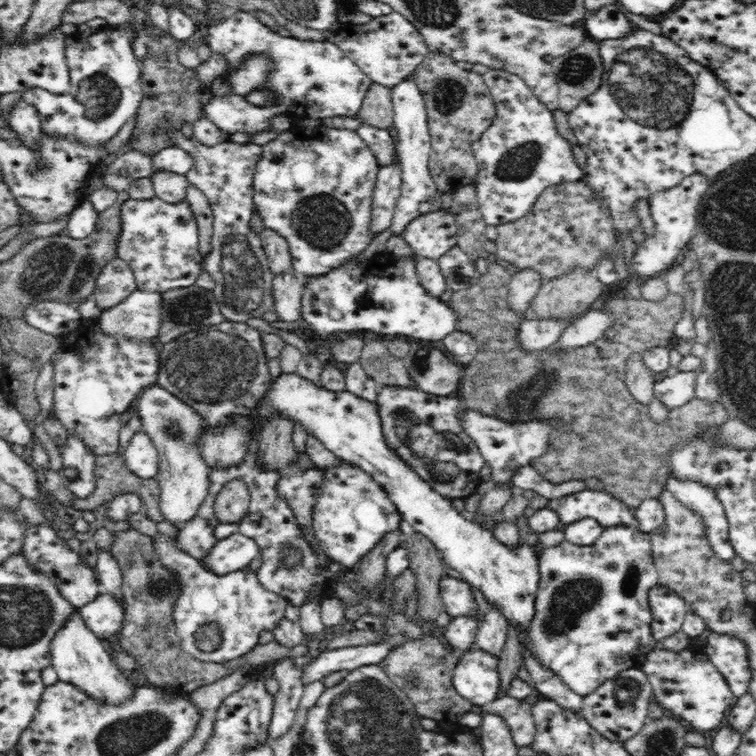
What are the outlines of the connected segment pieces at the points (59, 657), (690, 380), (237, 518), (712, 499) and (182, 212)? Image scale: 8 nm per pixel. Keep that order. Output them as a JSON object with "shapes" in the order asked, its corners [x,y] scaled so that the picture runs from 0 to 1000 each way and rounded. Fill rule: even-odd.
{"shapes":[[[[93,807],[85,825],[69,843],[65,865],[67,880],[74,886],[79,901],[101,906],[132,927],[153,933],[155,927],[164,927],[165,922],[171,921],[171,913],[177,909],[177,902],[172,899],[169,892],[156,884],[148,872],[142,848],[116,831],[103,807]]],[[[918,491],[892,492],[865,509],[865,524],[881,540],[897,540],[918,526],[917,509],[921,504]]],[[[307,635],[292,647],[284,663],[284,683],[290,692],[319,692],[328,679],[331,649],[320,635]]],[[[882,635],[880,647],[915,676],[929,681],[933,708],[946,734],[955,741],[966,741],[974,735],[968,718],[963,714],[964,690],[959,684],[958,671],[947,660],[944,651],[925,639]]],[[[208,259],[198,265],[172,262],[159,275],[159,286],[163,307],[153,336],[173,351],[180,381],[214,388],[257,377],[266,360],[267,335],[263,332],[261,291],[245,265],[225,270]]]]}

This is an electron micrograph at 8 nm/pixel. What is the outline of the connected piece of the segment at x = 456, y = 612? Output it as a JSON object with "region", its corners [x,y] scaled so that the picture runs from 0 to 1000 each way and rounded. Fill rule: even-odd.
{"region":[[[591,759],[582,767],[583,796],[598,819],[631,811],[630,798],[622,780],[623,775],[614,767],[604,767]]]}

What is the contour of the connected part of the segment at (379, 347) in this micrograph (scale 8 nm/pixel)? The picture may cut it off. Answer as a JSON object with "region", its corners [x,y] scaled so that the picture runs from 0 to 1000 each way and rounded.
{"region":[[[481,446],[481,462],[474,479],[503,513],[552,513],[532,476],[524,475],[516,464],[513,466],[511,456],[504,451]]]}

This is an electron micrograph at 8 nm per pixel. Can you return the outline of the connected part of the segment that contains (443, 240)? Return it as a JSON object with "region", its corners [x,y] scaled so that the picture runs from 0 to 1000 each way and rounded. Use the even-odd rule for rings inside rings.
{"region":[[[585,275],[548,288],[537,298],[532,313],[553,341],[581,343],[607,323],[601,284]]]}

